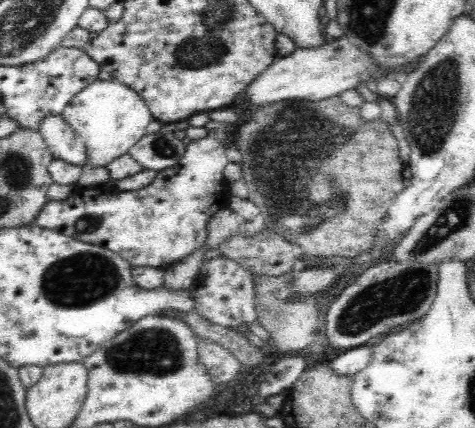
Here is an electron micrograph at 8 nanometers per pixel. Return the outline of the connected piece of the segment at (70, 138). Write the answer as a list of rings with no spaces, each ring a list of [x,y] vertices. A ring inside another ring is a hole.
[[[44,114],[38,122],[38,130],[53,158],[70,164],[84,166],[86,147],[84,141],[62,118],[61,114]]]

